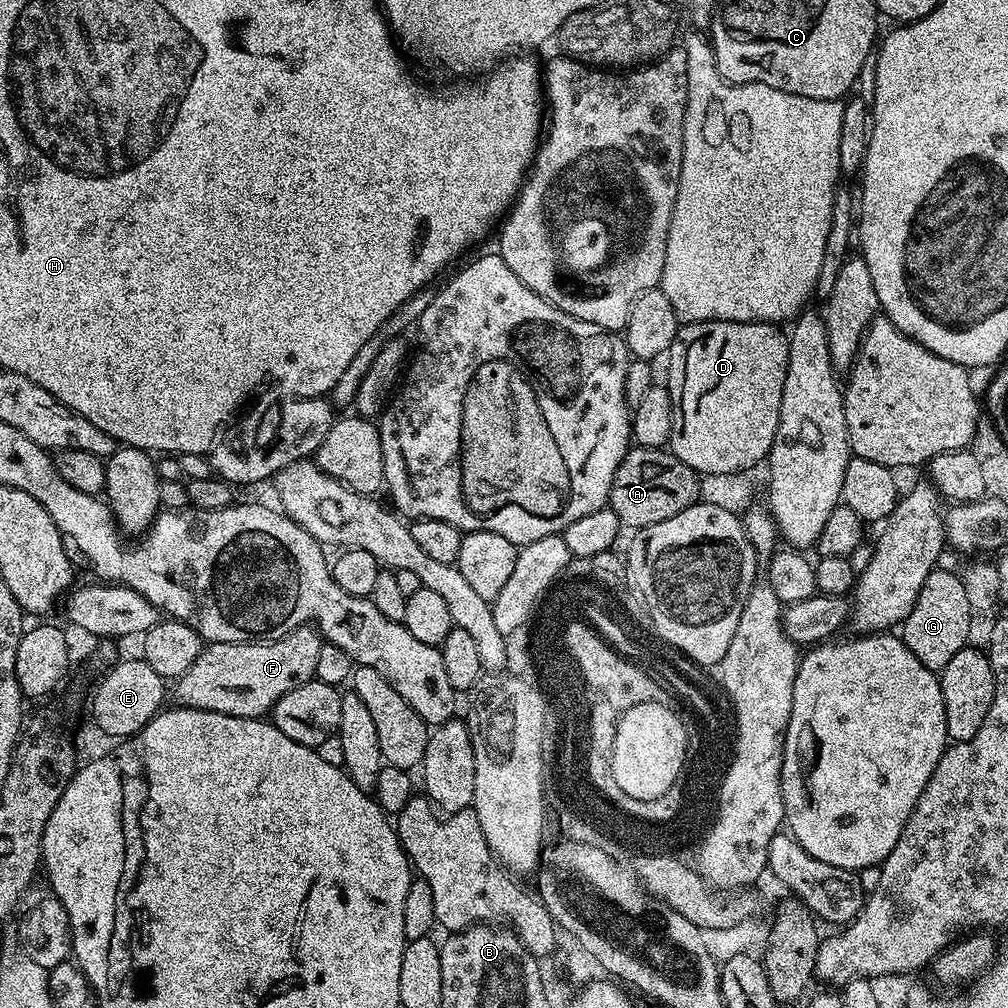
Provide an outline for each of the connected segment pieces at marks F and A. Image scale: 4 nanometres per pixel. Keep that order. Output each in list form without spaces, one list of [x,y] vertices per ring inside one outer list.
[[[305,626],[295,628],[278,640],[251,644],[231,644],[230,642],[208,644],[200,651],[198,658],[194,658],[194,666],[190,666],[190,670],[186,670],[186,674],[182,674],[175,681],[175,703],[185,708],[197,708],[251,720],[267,717],[278,702],[278,698],[282,698],[282,694],[290,694],[290,690],[316,679],[318,650],[321,643],[322,637],[319,631],[315,627]]]
[[[632,446],[614,474],[608,504],[625,529],[639,530],[654,526],[654,522],[666,522],[666,518],[674,518],[697,503],[701,499],[700,483],[697,472],[670,450]]]

